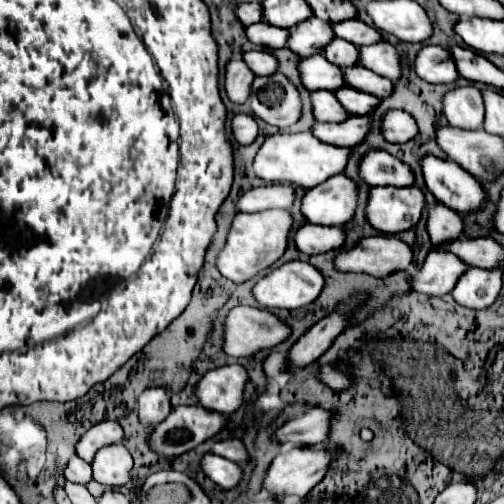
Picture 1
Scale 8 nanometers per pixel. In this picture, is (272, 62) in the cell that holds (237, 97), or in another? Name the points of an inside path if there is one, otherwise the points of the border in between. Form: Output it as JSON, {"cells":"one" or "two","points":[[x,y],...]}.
{"cells":"two","points":[[241,56],[241,58],[245,60],[245,62],[248,64],[248,67],[250,67],[250,69],[252,69],[252,71],[257,76]]}

